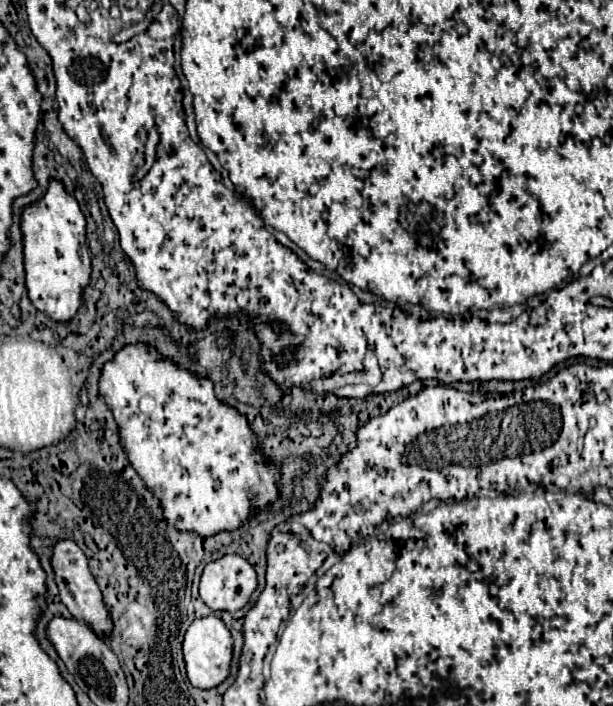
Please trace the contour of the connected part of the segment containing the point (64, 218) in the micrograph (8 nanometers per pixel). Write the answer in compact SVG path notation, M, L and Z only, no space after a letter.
M52 180L44 198L22 212L26 288L36 310L54 322L70 322L90 284L90 252L86 244L86 218L62 182Z

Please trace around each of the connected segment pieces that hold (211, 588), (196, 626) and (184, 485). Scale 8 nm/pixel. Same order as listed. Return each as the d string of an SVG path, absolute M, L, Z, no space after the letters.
M224 554L204 566L200 578L200 598L212 610L240 610L256 588L256 572L248 560Z
M204 616L196 618L184 636L184 662L186 662L186 672L188 680L192 686L208 690L218 686L230 670L230 660L232 660L232 636L224 622L218 616Z
M138 344L138 346L126 346L124 350L120 350L114 356L112 362L108 362L104 366L102 378L100 378L100 394L106 398L110 410L114 412L114 418L116 418L116 422L120 426L120 440L122 440L122 444L126 448L128 460L132 462L132 466L136 468L136 472L144 478L144 482L152 490L152 494L160 498L166 518L178 530L194 530L200 536L210 536L210 534L216 534L220 530L234 530L234 528L238 528L250 516L252 508L266 508L270 502L274 502L278 498L278 488L276 488L278 478L280 478L278 470L270 462L264 462L264 458L256 452L256 436L250 432L246 418L240 416L234 408L222 406L216 400L216 396L214 396L214 384L210 380L206 380L206 378L194 378L192 374L188 374L186 370L180 370L172 362L160 360L158 354L152 348L148 348L144 344Z

